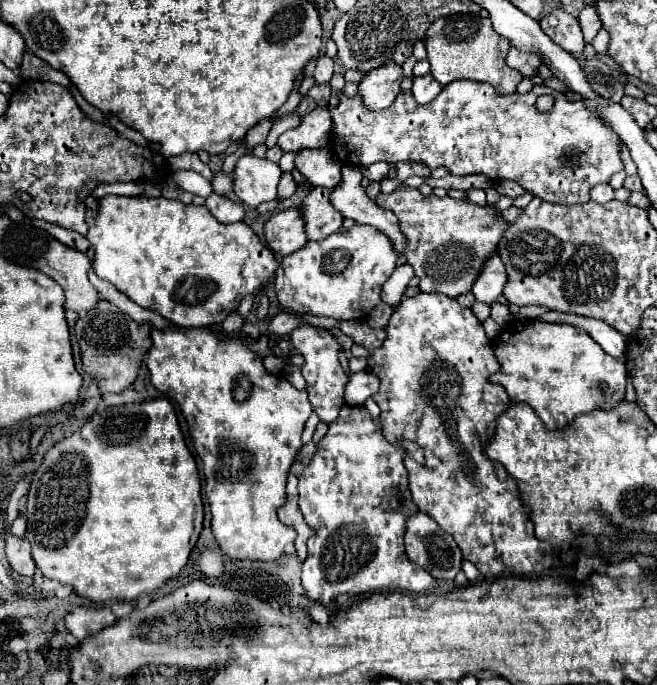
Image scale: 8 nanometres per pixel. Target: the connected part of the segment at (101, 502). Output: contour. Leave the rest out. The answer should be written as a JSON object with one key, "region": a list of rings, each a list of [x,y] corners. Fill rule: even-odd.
{"region":[[[157,397],[145,403],[129,403],[129,405],[117,405],[107,407],[103,415],[93,415],[79,431],[75,431],[71,437],[65,437],[57,445],[53,445],[39,469],[33,473],[31,479],[31,491],[27,495],[27,541],[33,547],[33,559],[37,567],[43,571],[47,579],[55,579],[67,585],[73,585],[73,589],[86,599],[91,601],[109,601],[109,599],[123,599],[131,601],[143,593],[151,593],[165,585],[167,579],[175,577],[187,563],[191,549],[195,547],[199,535],[203,529],[203,501],[201,501],[201,479],[195,465],[195,459],[191,451],[185,445],[185,437],[181,433],[175,407],[169,399]]]}

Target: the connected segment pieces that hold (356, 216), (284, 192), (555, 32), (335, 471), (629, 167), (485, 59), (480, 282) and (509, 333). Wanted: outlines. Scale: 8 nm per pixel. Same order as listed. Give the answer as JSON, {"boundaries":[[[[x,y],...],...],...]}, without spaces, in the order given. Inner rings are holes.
{"boundaries":[[[[343,167],[343,183],[337,185],[331,191],[331,205],[343,215],[353,219],[361,225],[373,225],[381,233],[385,233],[397,247],[397,251],[403,253],[403,239],[399,233],[399,223],[395,213],[381,209],[377,203],[373,203],[363,185],[361,185],[361,169],[355,167]]],[[[283,173],[281,181],[279,181],[279,199],[287,199],[287,197],[291,197],[295,191],[297,191],[297,185],[295,185],[291,173]]],[[[553,9],[551,13],[543,15],[539,19],[539,25],[541,25],[543,33],[549,35],[567,53],[581,53],[583,51],[585,41],[583,41],[579,21],[571,13],[567,13],[565,9]]],[[[343,405],[339,417],[329,423],[329,431],[319,441],[317,453],[299,475],[299,509],[307,525],[313,529],[313,535],[307,541],[309,555],[301,571],[301,581],[311,601],[325,605],[339,593],[347,593],[351,597],[397,589],[425,593],[435,587],[435,579],[431,579],[425,569],[411,563],[403,547],[405,521],[419,511],[411,499],[409,473],[403,465],[407,455],[413,457],[419,465],[425,461],[423,449],[415,441],[389,443],[383,435],[379,419],[373,419],[361,405]]],[[[620,140],[620,145],[621,145],[621,159],[624,163],[624,170],[626,171],[626,174],[627,175],[635,174],[637,171],[637,167],[630,156],[627,146],[622,140]]],[[[441,17],[435,19],[429,29],[425,31],[425,47],[427,59],[431,63],[431,75],[441,83],[447,85],[455,79],[473,79],[491,83],[497,93],[507,95],[515,93],[517,83],[523,79],[505,63],[505,55],[509,51],[509,41],[505,37],[495,35],[491,29],[491,21],[487,17]]],[[[493,251],[491,257],[485,261],[485,265],[481,267],[475,283],[473,283],[473,295],[477,301],[483,303],[495,303],[497,297],[503,293],[503,285],[507,283],[507,273],[505,273],[505,265],[499,259],[499,253]]],[[[515,321],[515,323],[507,325],[507,327],[501,331],[501,335],[497,337],[495,357],[497,357],[497,361],[499,361],[501,367],[499,367],[497,373],[493,373],[493,375],[489,377],[489,381],[495,383],[495,385],[501,385],[501,387],[507,391],[507,395],[511,397],[513,403],[527,403],[527,405],[531,405],[531,407],[535,409],[535,413],[543,419],[543,423],[547,425],[547,429],[565,429],[565,427],[569,427],[569,425],[575,421],[575,417],[579,417],[579,415],[583,415],[583,413],[591,413],[591,411],[595,411],[595,409],[613,409],[613,407],[617,407],[617,403],[621,403],[621,401],[625,399],[625,389],[627,389],[627,367],[625,367],[625,361],[607,355],[607,353],[601,349],[601,345],[599,345],[587,331],[583,331],[583,329],[579,329],[579,327],[573,327],[573,325],[569,325],[569,323]]]]}

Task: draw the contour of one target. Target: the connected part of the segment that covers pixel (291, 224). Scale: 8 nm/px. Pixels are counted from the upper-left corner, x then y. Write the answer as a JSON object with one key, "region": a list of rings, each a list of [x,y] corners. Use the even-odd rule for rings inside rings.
{"region":[[[297,207],[279,211],[277,215],[273,215],[263,225],[263,233],[265,233],[265,243],[269,245],[269,249],[281,257],[291,255],[295,249],[307,243],[303,219]]]}

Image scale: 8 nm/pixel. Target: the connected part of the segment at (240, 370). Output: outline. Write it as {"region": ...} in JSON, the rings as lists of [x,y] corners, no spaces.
{"region":[[[245,323],[235,333],[225,333],[225,339],[219,337],[221,327],[175,327],[151,330],[152,347],[147,353],[147,367],[151,371],[151,383],[175,399],[187,419],[189,433],[197,455],[203,461],[205,473],[205,493],[211,507],[211,527],[217,537],[217,543],[223,555],[231,559],[253,559],[253,561],[273,561],[283,555],[287,543],[293,543],[297,531],[283,525],[277,519],[277,509],[287,501],[285,481],[295,461],[295,455],[301,449],[301,433],[307,417],[311,415],[311,403],[307,391],[295,389],[283,373],[269,373],[263,367],[263,359],[249,349],[247,339],[257,341],[261,337],[259,327]]]}

